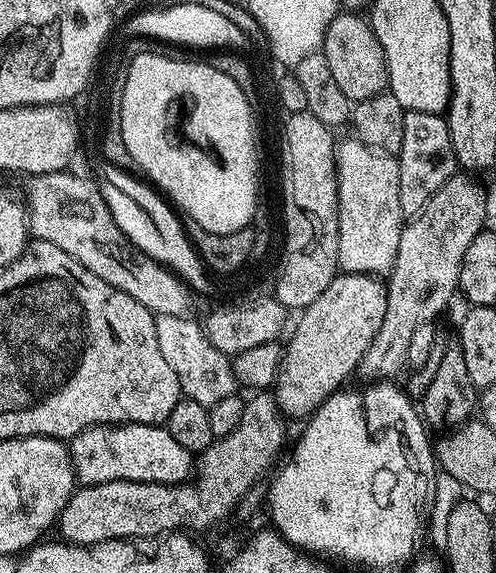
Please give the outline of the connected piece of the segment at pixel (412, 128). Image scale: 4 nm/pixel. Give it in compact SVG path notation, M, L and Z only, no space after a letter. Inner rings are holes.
M407 110L403 118L404 138L396 153L400 176L400 208L403 215L413 216L426 207L428 200L432 200L432 196L444 188L449 178L454 177L459 164L452 148L450 129L442 114Z

